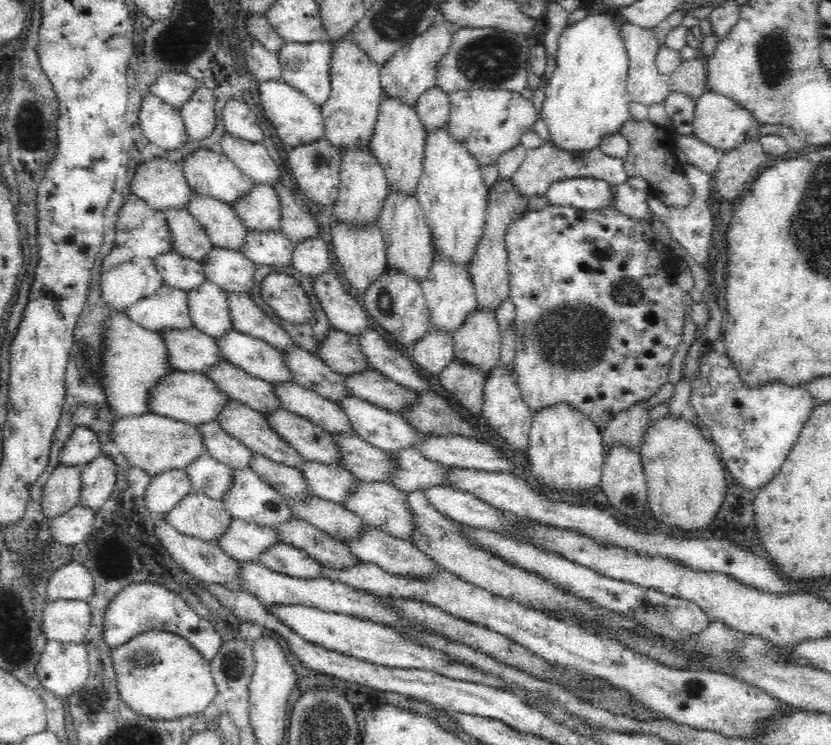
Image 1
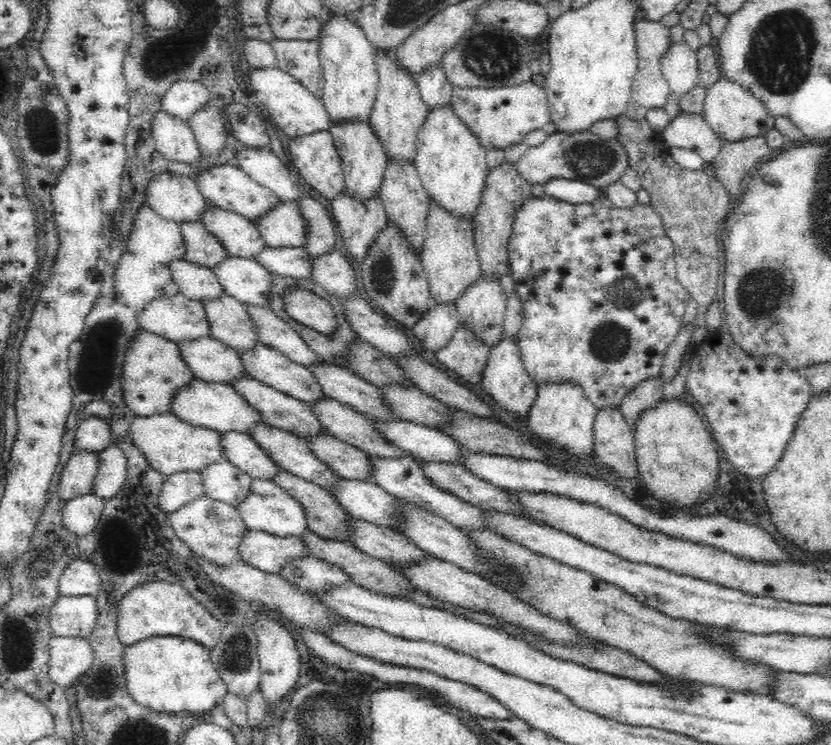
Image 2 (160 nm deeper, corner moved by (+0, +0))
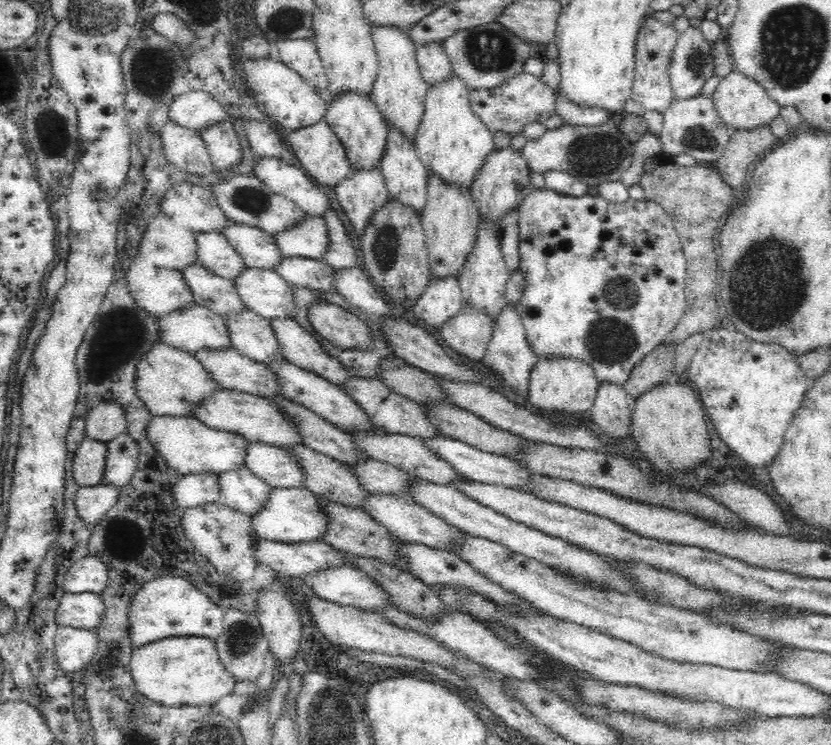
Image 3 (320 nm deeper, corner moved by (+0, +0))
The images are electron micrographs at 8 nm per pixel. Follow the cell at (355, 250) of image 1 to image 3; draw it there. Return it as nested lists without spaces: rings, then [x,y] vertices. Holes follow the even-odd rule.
[[[380,169],[371,172],[352,170],[346,181],[334,190],[336,200],[356,236],[364,235],[365,228],[374,218],[374,212],[382,210],[389,200]]]

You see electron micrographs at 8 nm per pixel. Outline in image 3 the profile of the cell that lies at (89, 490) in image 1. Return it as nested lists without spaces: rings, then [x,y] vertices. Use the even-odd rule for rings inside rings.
[[[125,431],[106,443],[105,467],[101,483],[104,486],[122,489],[128,484],[137,467],[136,443]]]

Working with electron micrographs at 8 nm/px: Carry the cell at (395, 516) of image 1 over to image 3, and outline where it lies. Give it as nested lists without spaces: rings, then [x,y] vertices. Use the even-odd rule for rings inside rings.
[[[456,533],[445,548],[461,558],[470,568],[486,580],[500,586],[508,594],[524,600],[532,609],[560,620],[570,620],[604,634],[636,644],[640,649],[678,663],[710,664],[732,670],[768,672],[776,670],[782,662],[781,651],[789,646],[785,642],[772,642],[732,625],[717,624],[705,615],[678,611],[664,604],[652,604],[628,592],[604,595],[584,585],[570,583],[555,574],[551,567],[510,550],[507,546],[468,533]]]

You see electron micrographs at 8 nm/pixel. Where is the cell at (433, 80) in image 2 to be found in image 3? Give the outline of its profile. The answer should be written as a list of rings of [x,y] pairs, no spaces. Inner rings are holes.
[[[434,42],[434,44],[420,46],[416,50],[415,57],[422,75],[422,80],[424,80],[426,86],[429,88],[455,78],[442,44],[436,44]]]

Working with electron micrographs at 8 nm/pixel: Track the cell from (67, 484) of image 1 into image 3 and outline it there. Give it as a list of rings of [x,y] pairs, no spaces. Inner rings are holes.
[[[82,439],[75,450],[72,465],[72,476],[78,489],[101,483],[106,451],[106,443]]]

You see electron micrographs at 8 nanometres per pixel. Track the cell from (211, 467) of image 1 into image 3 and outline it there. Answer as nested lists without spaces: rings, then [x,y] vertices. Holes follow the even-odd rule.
[[[244,465],[216,474],[219,501],[252,516],[265,501],[270,486],[254,476]]]

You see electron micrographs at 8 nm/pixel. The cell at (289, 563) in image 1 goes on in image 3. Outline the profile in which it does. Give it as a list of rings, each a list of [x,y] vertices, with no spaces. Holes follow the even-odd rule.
[[[346,563],[330,565],[299,577],[308,590],[322,600],[362,610],[388,606],[384,591],[380,591],[369,576]]]

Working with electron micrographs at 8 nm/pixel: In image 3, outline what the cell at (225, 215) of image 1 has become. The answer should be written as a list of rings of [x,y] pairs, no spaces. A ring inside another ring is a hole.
[[[227,220],[221,228],[221,234],[242,258],[246,267],[272,269],[282,256],[274,236],[258,227]]]

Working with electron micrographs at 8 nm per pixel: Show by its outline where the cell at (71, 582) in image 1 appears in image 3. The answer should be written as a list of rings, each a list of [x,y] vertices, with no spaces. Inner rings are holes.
[[[86,555],[65,572],[65,593],[92,592],[101,595],[106,588],[106,567],[96,556]]]

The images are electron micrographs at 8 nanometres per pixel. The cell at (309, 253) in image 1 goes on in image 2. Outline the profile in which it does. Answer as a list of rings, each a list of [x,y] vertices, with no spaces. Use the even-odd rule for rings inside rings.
[[[328,252],[312,258],[309,276],[318,285],[328,292],[340,296],[350,296],[356,292],[361,293],[358,277],[349,258],[338,252]]]

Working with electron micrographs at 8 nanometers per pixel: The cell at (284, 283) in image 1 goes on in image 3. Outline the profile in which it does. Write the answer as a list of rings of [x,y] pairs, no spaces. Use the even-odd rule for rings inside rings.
[[[328,299],[314,300],[306,310],[306,320],[322,338],[343,349],[365,347],[371,337],[368,325]]]

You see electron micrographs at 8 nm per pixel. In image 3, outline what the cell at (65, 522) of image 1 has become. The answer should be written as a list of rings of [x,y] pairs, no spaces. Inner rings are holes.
[[[102,483],[79,488],[74,497],[78,518],[86,526],[96,524],[102,516],[106,516],[106,512],[114,506],[118,497],[119,489],[104,486]]]

